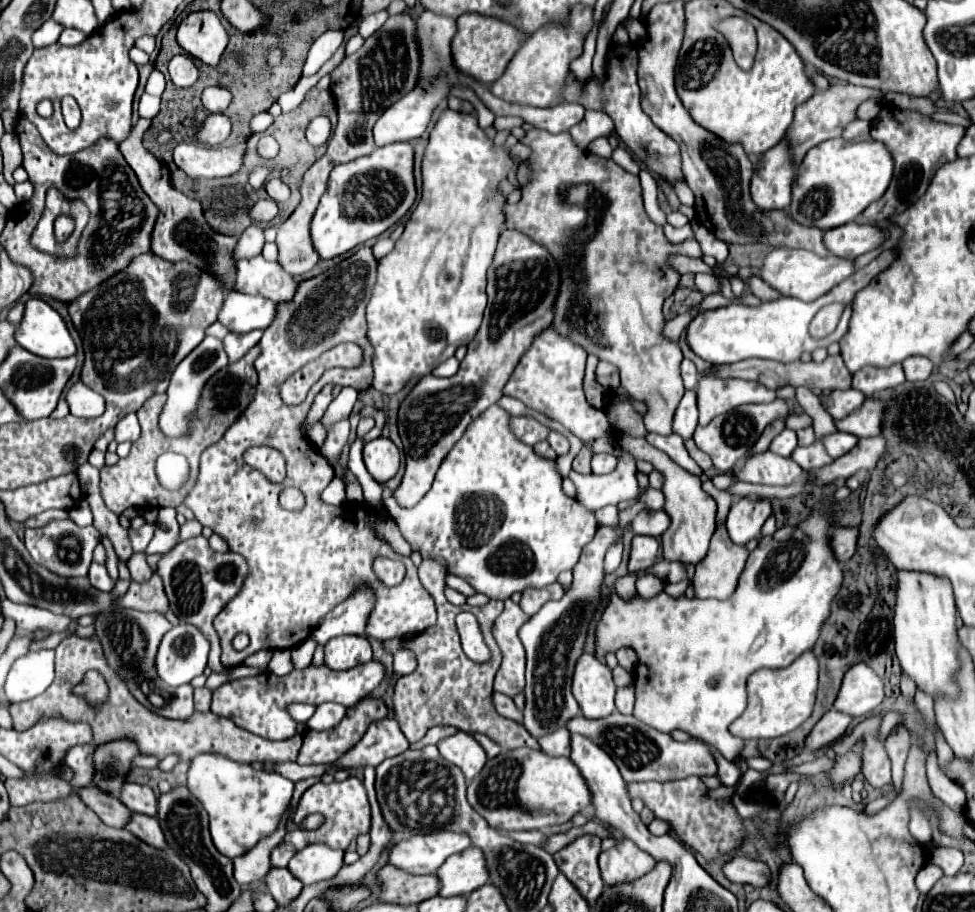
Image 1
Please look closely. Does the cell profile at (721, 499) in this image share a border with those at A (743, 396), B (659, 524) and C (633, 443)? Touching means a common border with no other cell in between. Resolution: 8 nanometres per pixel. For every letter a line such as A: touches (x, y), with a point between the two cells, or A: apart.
A: apart
B: apart
C: touches (715, 502)

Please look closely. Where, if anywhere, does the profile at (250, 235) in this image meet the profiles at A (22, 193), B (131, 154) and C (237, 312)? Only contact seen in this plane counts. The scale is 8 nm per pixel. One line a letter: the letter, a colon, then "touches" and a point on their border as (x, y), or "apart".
A: apart
B: touches (234, 250)
C: apart

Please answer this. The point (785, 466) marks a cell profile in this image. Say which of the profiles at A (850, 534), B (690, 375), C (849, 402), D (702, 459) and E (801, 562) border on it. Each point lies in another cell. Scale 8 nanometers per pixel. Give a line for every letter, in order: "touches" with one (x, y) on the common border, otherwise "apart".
A: apart
B: apart
C: apart
D: apart
E: apart

